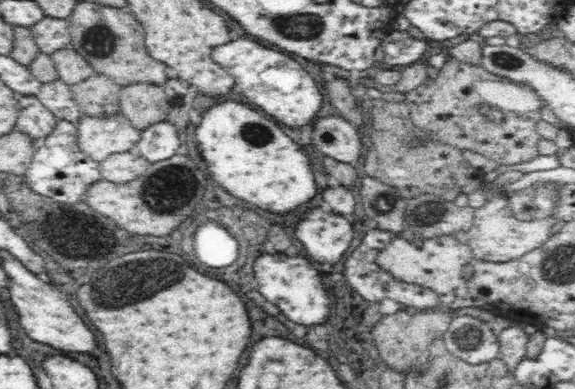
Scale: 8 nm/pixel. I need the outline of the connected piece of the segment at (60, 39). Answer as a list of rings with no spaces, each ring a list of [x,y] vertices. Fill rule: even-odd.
[[[44,16],[44,19],[37,21],[32,27],[32,35],[40,51],[44,54],[51,54],[71,44],[71,33],[69,21]]]

